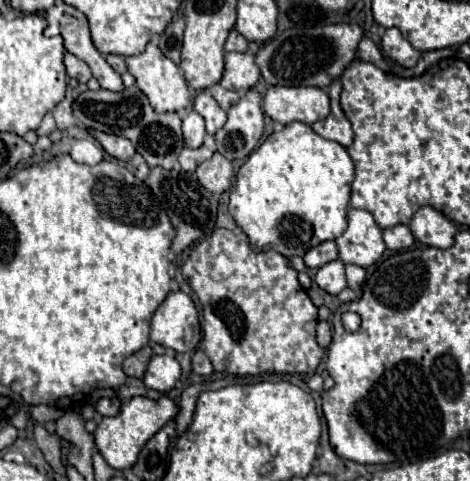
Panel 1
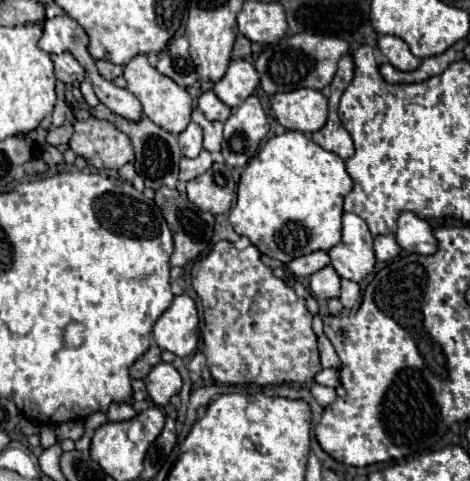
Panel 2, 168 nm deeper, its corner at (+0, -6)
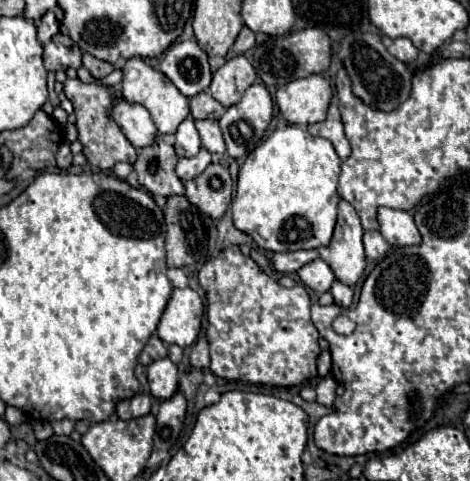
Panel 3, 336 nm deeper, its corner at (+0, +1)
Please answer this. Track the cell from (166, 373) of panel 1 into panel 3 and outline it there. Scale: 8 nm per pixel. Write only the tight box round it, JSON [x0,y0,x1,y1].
[148,357,178,399]

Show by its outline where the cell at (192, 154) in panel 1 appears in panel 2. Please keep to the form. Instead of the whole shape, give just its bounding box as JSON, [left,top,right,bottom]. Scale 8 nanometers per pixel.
[180,150,212,182]

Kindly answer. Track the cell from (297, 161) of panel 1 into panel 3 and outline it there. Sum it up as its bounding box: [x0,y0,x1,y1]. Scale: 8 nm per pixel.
[232,125,340,251]

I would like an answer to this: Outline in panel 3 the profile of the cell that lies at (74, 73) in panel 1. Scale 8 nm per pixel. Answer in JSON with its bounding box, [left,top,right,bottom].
[44,33,82,71]

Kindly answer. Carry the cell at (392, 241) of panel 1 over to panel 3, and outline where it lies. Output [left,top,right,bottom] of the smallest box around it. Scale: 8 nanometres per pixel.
[364,231,388,261]

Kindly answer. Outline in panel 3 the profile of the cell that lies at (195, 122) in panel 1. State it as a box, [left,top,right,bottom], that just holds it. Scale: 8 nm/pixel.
[174,117,200,157]

